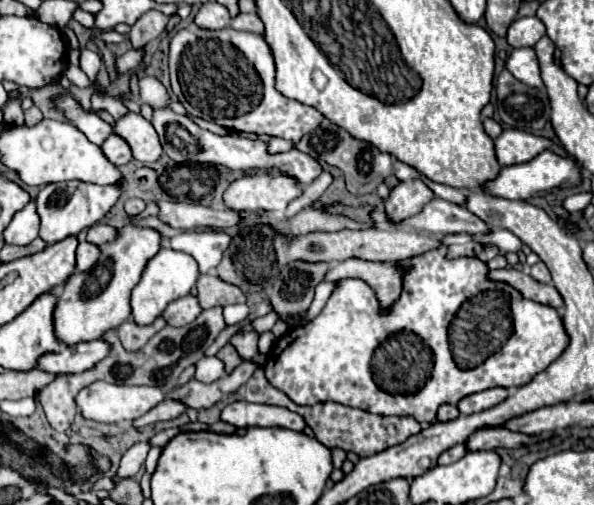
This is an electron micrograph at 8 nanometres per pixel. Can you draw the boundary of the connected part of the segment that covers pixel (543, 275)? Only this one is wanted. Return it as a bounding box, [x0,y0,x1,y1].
[530,261,552,283]

